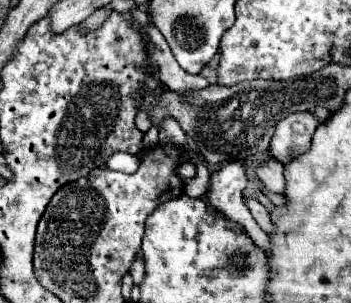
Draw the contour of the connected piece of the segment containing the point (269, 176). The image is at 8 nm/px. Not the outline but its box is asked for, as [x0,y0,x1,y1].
[257,159,285,195]

